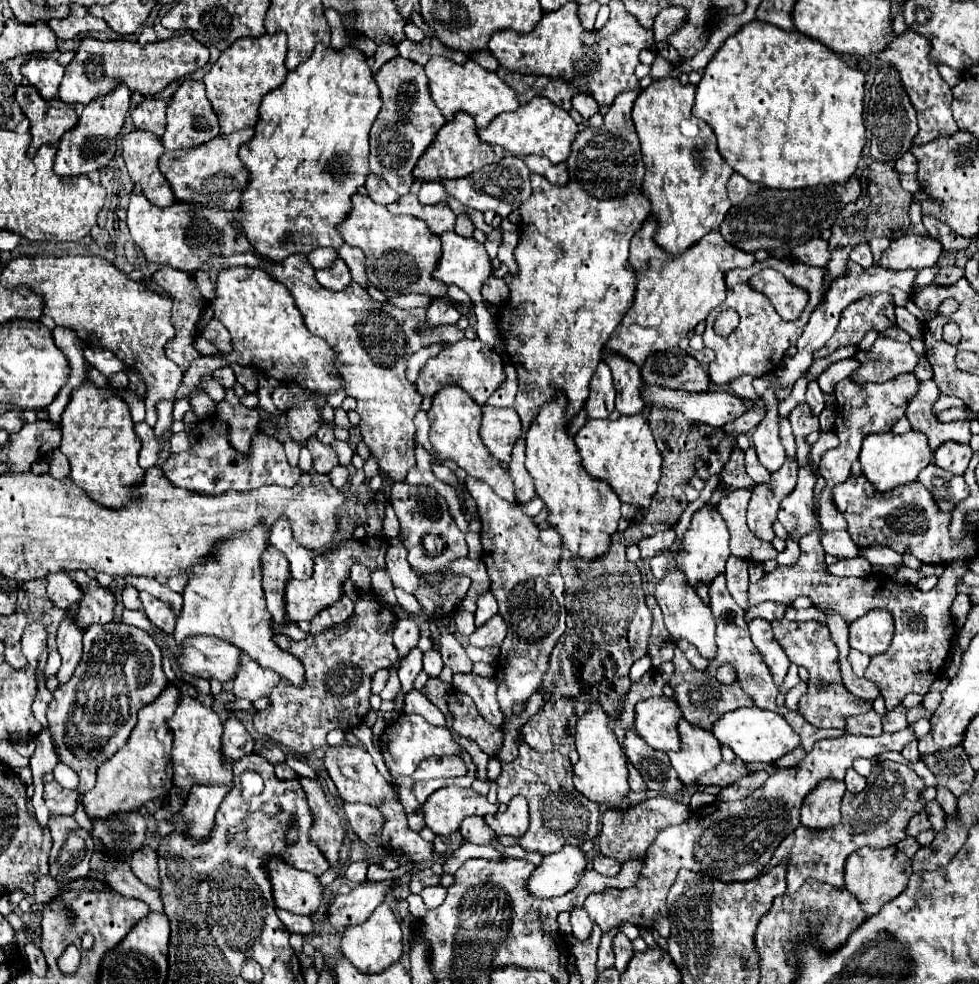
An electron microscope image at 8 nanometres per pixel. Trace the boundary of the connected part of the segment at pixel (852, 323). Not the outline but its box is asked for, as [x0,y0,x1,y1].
[813,293,896,359]

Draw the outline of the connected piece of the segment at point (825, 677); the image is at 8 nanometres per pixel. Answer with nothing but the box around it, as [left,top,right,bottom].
[772,619,872,729]

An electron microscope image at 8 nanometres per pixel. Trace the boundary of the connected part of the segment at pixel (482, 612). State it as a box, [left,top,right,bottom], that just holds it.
[476,589,498,625]

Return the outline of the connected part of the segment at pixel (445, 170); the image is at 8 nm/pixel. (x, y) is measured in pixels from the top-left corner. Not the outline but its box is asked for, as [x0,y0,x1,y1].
[412,113,502,181]

